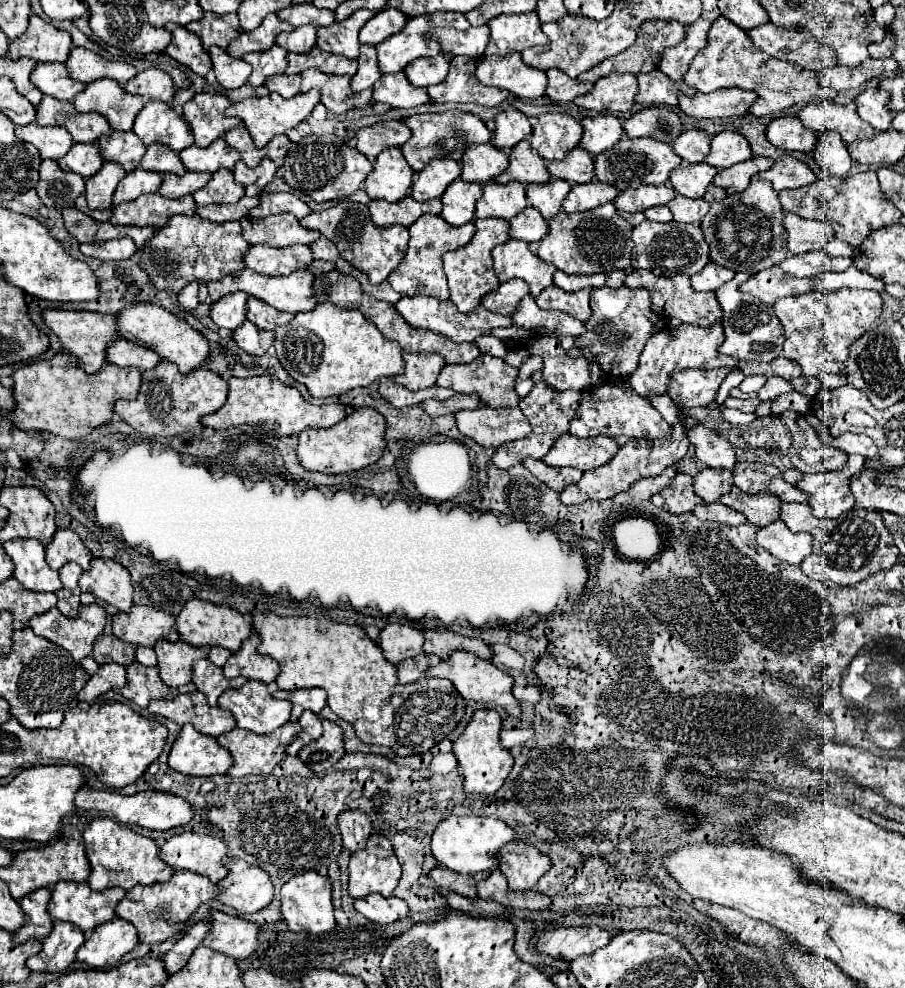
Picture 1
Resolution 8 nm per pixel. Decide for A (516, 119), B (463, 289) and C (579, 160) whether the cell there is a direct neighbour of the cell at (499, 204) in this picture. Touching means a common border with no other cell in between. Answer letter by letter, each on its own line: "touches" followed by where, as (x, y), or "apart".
A: apart
B: touches (492, 217)
C: apart

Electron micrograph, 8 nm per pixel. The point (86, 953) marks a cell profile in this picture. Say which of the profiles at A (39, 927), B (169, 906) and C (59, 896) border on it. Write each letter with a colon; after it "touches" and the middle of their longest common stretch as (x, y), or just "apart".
A: apart
B: touches (132, 925)
C: touches (100, 924)

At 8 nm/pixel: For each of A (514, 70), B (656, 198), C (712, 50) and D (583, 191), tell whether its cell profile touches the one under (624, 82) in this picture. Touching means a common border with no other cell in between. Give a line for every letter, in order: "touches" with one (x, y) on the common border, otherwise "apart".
A: apart
B: apart
C: apart
D: apart

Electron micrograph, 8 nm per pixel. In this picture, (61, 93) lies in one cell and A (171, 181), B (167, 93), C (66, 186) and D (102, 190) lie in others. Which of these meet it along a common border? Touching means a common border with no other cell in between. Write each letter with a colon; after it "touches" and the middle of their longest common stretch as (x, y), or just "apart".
A: apart
B: apart
C: apart
D: apart

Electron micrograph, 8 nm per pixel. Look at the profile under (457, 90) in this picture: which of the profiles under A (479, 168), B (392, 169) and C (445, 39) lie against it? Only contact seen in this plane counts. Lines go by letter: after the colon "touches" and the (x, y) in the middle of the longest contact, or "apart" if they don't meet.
A: apart
B: apart
C: touches (465, 56)

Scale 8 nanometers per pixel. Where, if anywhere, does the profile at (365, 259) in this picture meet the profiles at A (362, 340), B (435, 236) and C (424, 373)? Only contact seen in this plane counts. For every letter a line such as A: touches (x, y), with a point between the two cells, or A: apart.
A: apart
B: touches (403, 255)
C: apart

